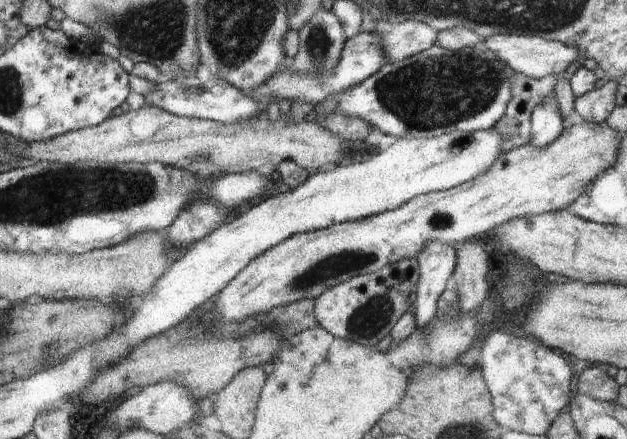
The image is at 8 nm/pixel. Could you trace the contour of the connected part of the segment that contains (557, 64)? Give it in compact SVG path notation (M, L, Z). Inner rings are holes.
M493 35L482 40L485 45L495 56L499 57L515 72L529 76L529 78L541 78L552 74L557 75L563 73L566 68L575 60L583 57L581 51L577 47L570 47L560 43L559 41L548 41L541 37L529 35Z

